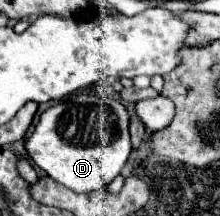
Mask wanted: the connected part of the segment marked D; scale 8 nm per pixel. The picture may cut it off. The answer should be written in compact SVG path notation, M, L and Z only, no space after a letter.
M76 94L70 100L54 104L40 116L34 134L26 140L26 152L38 168L66 188L74 192L96 192L120 174L130 156L128 126L130 112L120 100Z

